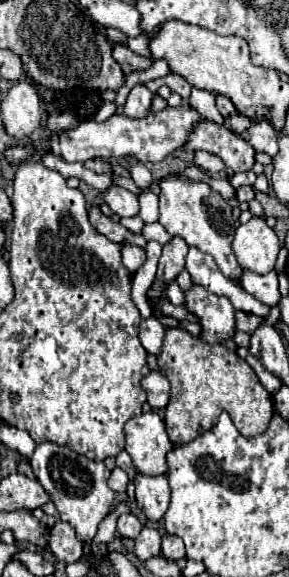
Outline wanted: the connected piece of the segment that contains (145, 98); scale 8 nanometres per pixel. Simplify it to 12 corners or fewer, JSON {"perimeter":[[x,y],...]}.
{"perimeter":[[145,84],[131,88],[123,114],[145,118],[153,92]]}

